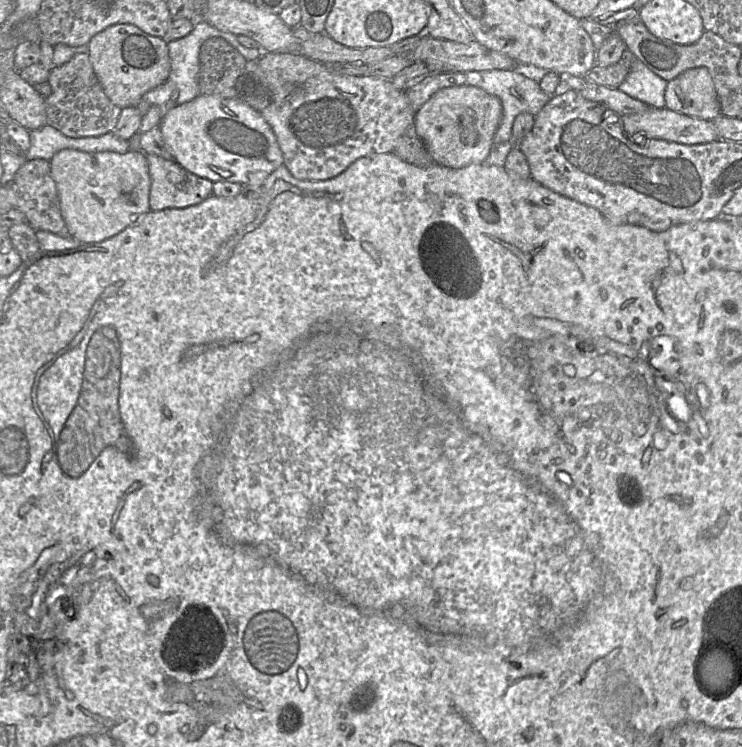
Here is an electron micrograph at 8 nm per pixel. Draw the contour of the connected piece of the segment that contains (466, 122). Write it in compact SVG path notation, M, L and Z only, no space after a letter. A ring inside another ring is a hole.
M453 86L438 90L421 106L414 127L434 163L458 169L486 162L502 116L499 98L475 86Z

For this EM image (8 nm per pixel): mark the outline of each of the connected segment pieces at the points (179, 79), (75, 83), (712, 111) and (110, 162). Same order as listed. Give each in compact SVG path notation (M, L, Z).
M196 19L194 23L194 28L187 36L168 42L169 58L171 61L171 70L168 79L162 85L152 89L144 94L143 100L147 101L151 106L157 106L161 110L162 117L171 109L193 100L195 97L200 95L199 93L199 53L201 45L210 38L223 38L229 44L231 44L245 59L247 60L257 60L262 56L262 50L250 49L241 45L237 36L218 30L217 28L211 26L206 21L202 19Z
M76 54L63 65L54 67L50 71L47 82L52 88L52 93L45 98L48 125L72 138L98 137L113 132L117 125L122 108L114 105L106 96L102 85L94 72L88 54Z
M705 67L689 69L667 82L666 108L687 116L712 121L721 116L712 77Z
M64 149L53 156L50 164L69 234L83 244L117 235L150 210L151 178L146 154L141 150L90 153Z

